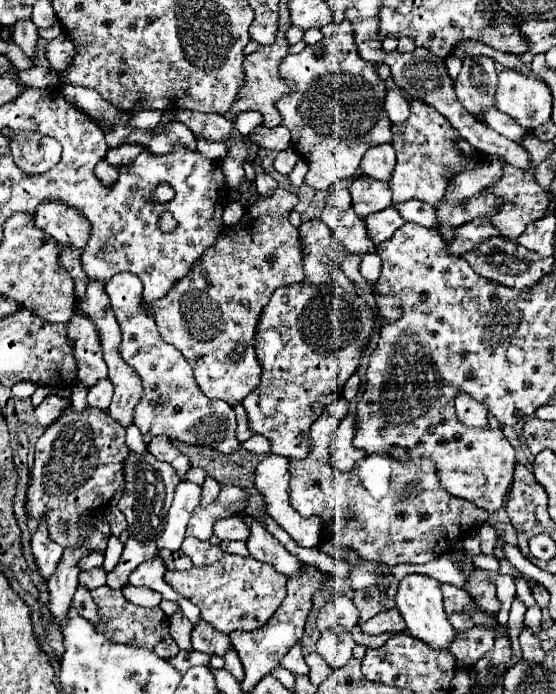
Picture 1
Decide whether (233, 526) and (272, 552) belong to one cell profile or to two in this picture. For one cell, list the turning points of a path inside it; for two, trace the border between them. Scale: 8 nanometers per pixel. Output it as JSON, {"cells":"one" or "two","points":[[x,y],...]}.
{"cells":"two","points":[[236,515],[242,517],[242,519],[244,519],[244,523],[246,523],[249,527],[249,537],[245,541]]}

